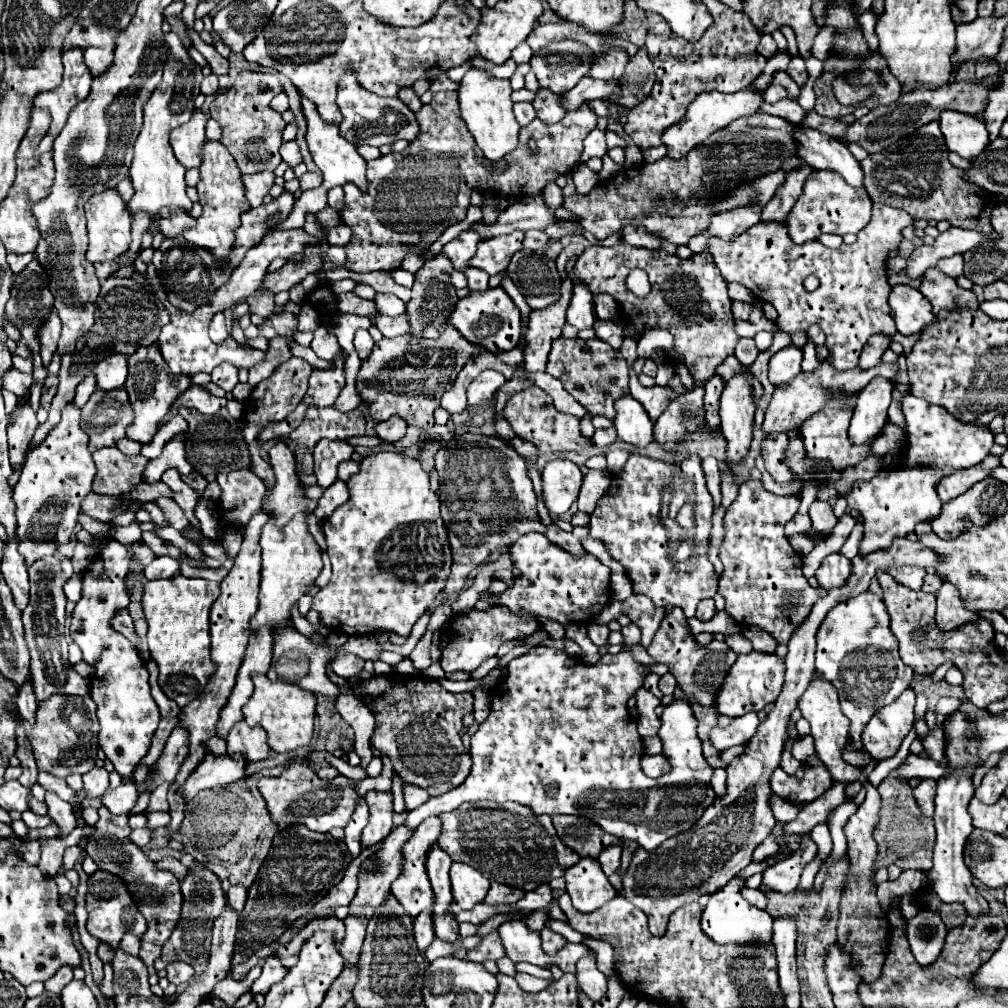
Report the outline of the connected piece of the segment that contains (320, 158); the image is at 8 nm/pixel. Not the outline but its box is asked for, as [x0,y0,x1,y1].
[302,98,368,192]

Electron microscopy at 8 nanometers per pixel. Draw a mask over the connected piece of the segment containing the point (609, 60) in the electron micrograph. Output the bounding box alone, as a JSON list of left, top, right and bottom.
[590,48,628,80]

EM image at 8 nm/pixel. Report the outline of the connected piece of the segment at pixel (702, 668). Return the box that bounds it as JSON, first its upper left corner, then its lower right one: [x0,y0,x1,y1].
[648,608,736,708]

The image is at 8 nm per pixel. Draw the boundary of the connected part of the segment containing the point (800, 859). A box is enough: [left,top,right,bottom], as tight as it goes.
[762,838,816,894]

